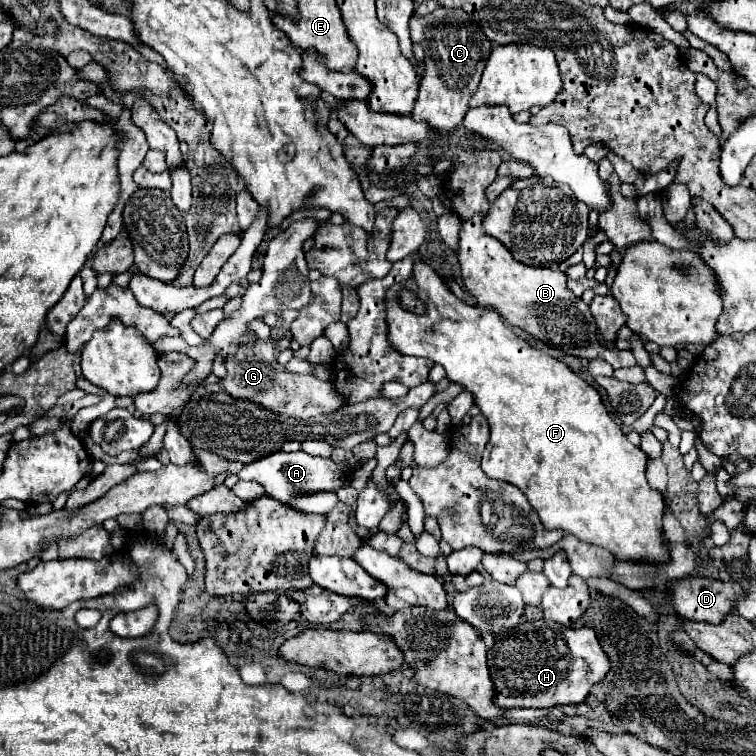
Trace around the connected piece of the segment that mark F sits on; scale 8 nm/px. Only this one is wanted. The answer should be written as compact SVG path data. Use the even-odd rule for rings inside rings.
M426 263L414 265L412 283L390 288L386 304L388 339L392 347L400 353L440 363L448 379L464 385L488 417L490 441L486 443L482 459L482 471L488 477L508 481L522 489L546 529L562 529L584 543L606 547L614 551L618 559L650 559L650 563L662 563L662 559L666 559L666 541L662 533L662 519L666 515L664 495L648 485L648 457L640 447L628 443L594 387L580 379L566 363L532 349L506 327L496 311L456 299L450 289L446 289L440 275ZM402 288L415 292L424 301L426 313L410 313L398 305Z

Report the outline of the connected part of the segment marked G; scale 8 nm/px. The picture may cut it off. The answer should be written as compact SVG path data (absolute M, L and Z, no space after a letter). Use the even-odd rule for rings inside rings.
M274 327L268 339L254 339L250 347L238 347L238 351L224 363L228 373L220 379L220 387L234 399L254 399L258 407L266 407L276 415L290 415L296 419L310 419L340 409L344 401L330 381L320 381L314 375L290 373L284 365L278 363L278 339L280 335Z

